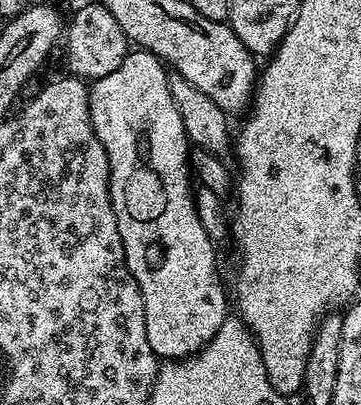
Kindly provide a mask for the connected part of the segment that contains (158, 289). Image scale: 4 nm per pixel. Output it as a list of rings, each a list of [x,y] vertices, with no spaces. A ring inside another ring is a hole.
[[[134,50],[127,55],[124,70],[108,74],[104,78],[95,80],[89,85],[92,126],[94,127],[96,138],[100,138],[100,142],[108,154],[108,166],[110,167],[110,201],[116,214],[118,233],[120,234],[122,245],[126,251],[126,265],[132,274],[132,278],[136,278],[136,282],[140,286],[140,294],[144,302],[144,314],[146,315],[148,346],[152,346],[155,356],[166,362],[171,360],[184,360],[187,356],[196,355],[205,344],[212,342],[216,330],[220,330],[222,323],[228,319],[228,312],[226,312],[228,288],[227,285],[226,288],[222,285],[222,280],[218,277],[218,256],[214,253],[217,252],[216,246],[208,238],[208,234],[202,225],[202,220],[198,217],[195,189],[193,187],[190,189],[190,180],[192,184],[192,161],[190,159],[192,145],[190,141],[186,139],[184,122],[180,122],[180,110],[176,110],[176,102],[172,102],[172,94],[168,90],[169,81],[170,76],[168,75],[167,69],[157,56],[154,56],[150,52]]]

